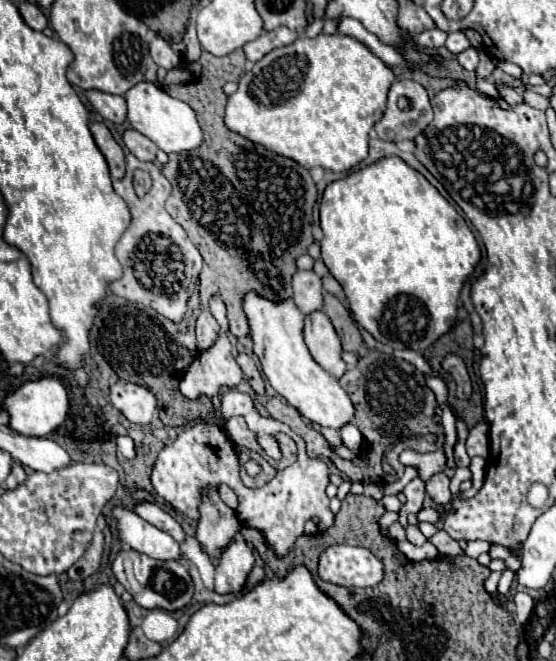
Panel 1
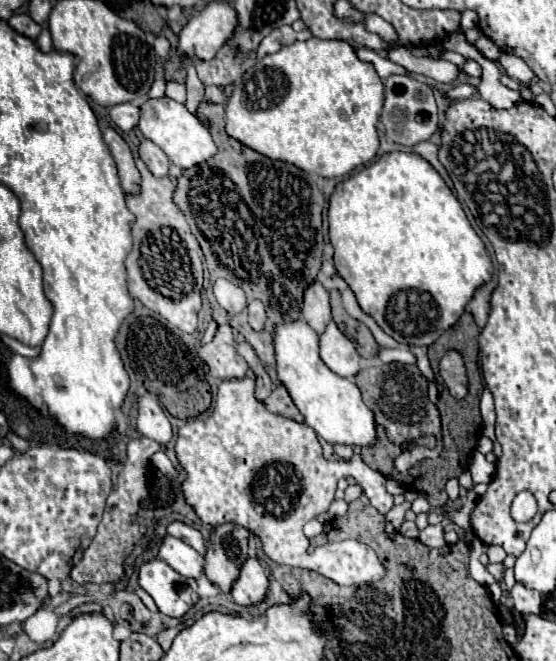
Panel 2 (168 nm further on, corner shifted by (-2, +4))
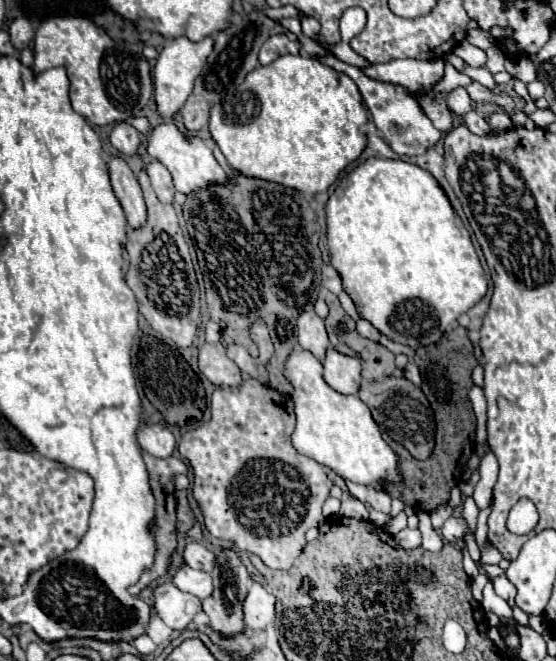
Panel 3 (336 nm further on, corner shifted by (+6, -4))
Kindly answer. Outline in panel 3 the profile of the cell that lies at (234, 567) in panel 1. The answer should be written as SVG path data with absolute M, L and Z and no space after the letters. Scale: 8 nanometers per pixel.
M252 584L244 600L244 622L246 628L264 630L274 620L274 602L276 598L266 592L262 584Z

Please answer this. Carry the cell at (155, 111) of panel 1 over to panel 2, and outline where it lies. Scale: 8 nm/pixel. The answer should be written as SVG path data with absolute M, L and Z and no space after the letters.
M164 96L164 98L144 98L140 106L140 132L144 138L152 140L156 146L160 146L166 156L182 170L192 168L194 164L200 164L202 160L208 160L216 152L216 144L210 136L210 132L202 126L202 122L180 102Z

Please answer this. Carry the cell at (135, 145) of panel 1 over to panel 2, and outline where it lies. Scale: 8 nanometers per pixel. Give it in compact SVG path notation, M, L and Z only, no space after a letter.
M142 140L138 154L154 176L168 176L168 156L150 140Z

